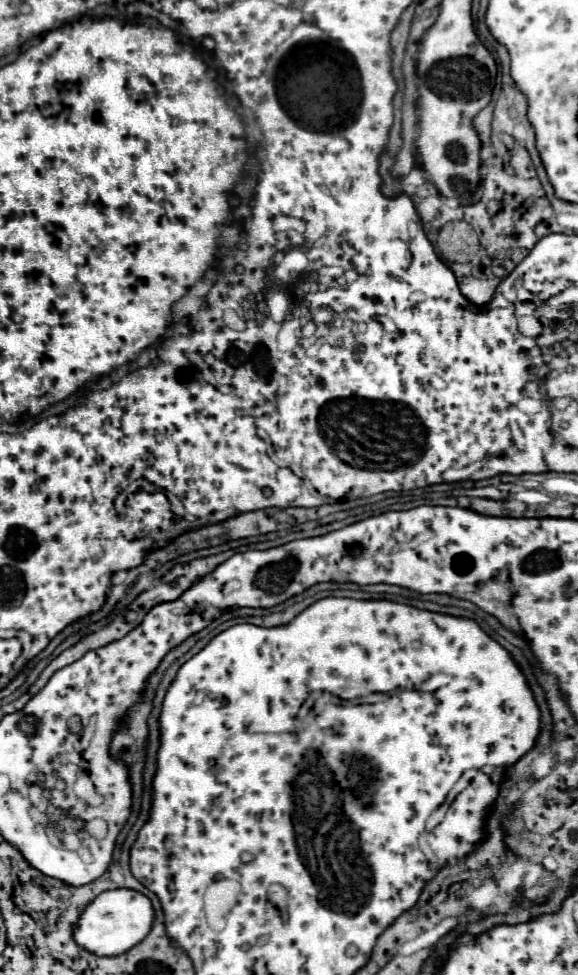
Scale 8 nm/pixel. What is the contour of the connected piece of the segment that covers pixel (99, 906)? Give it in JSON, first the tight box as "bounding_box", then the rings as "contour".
{"bounding_box":[76,888,154,956],"contour":[[[118,888],[96,896],[80,914],[80,926],[76,928],[76,942],[86,950],[100,956],[118,956],[140,944],[154,924],[154,908],[148,896],[136,890]]]}

